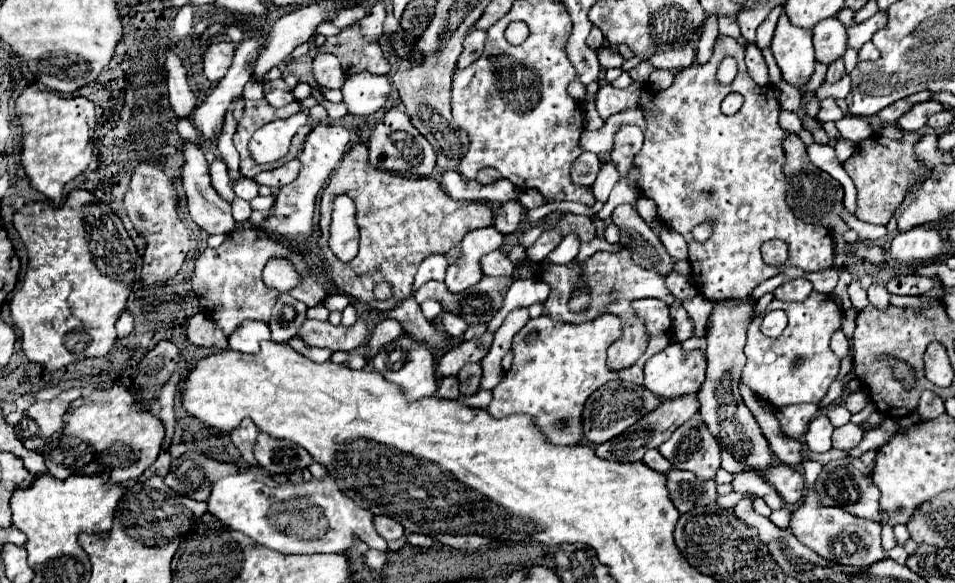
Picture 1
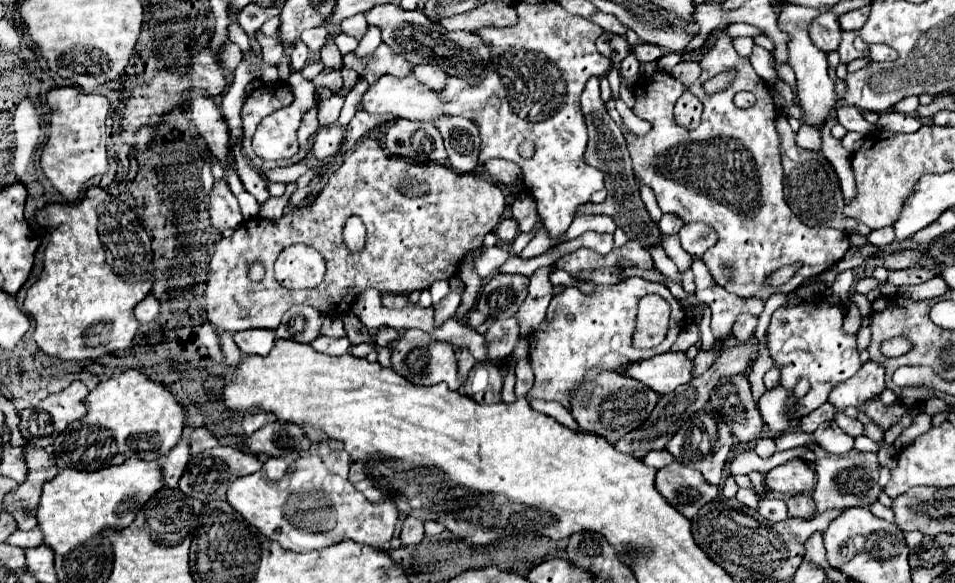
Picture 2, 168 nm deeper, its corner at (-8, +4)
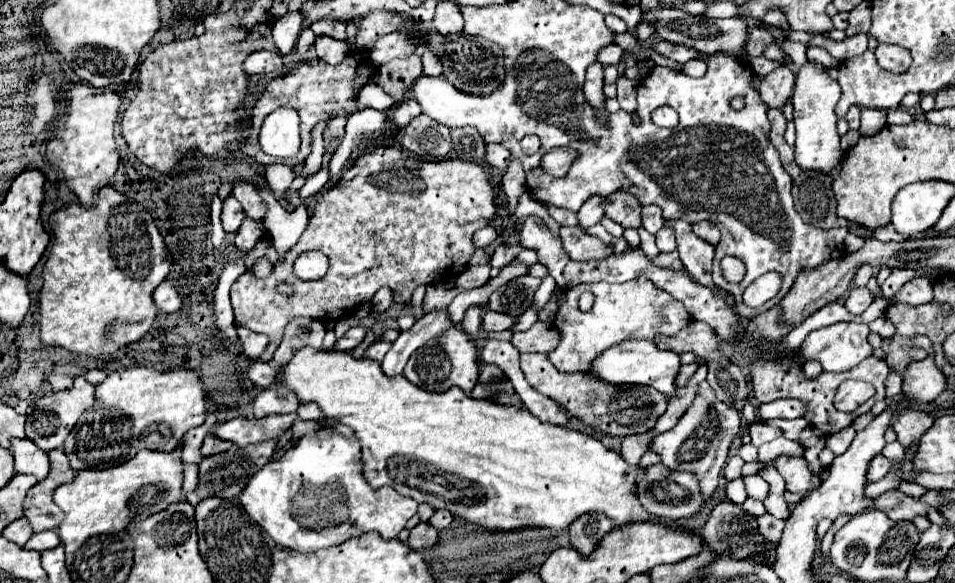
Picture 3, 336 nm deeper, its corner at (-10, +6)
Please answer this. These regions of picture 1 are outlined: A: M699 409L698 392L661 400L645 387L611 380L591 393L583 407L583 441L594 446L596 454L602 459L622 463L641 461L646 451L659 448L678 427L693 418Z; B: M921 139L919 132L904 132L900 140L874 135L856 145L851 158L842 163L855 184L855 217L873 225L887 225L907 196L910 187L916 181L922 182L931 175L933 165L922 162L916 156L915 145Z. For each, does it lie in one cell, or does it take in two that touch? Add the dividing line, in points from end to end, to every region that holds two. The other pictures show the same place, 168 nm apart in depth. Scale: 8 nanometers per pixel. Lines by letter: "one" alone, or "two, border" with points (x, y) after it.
A: two, border (661, 400), (658, 406), (653, 410), (649, 410), (637, 422), (620, 434), (594, 446)
B: one

